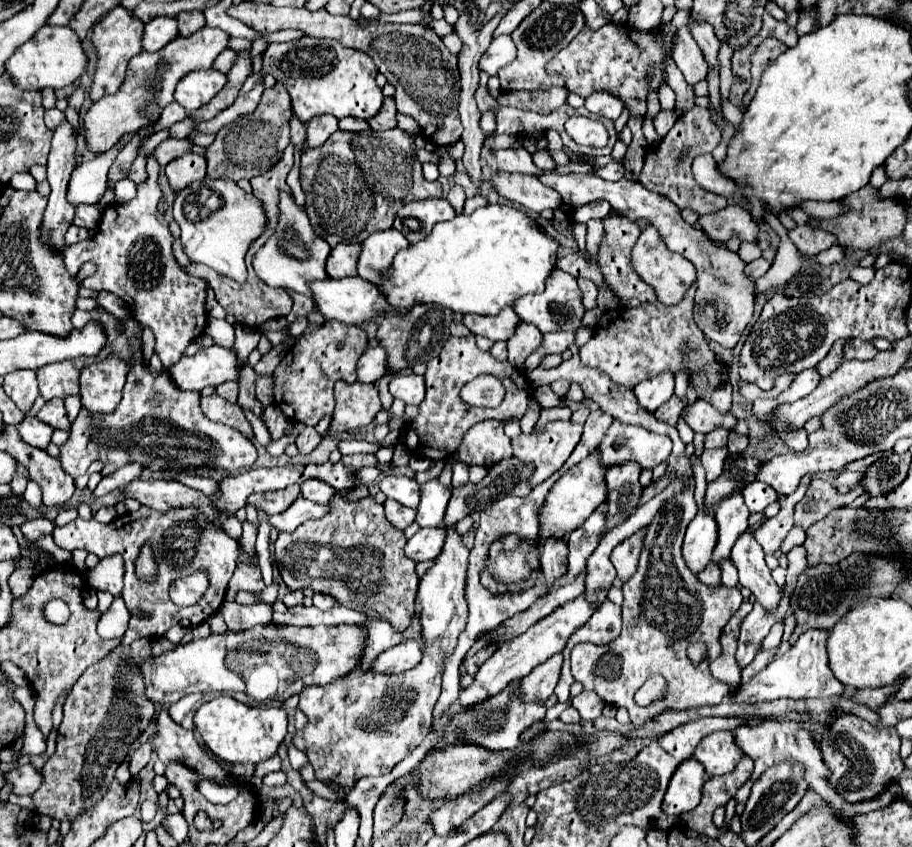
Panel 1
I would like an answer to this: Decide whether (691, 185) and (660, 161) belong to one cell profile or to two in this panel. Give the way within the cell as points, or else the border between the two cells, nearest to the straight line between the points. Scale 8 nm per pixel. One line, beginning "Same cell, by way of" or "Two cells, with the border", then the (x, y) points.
Same cell, by way of (671, 177)

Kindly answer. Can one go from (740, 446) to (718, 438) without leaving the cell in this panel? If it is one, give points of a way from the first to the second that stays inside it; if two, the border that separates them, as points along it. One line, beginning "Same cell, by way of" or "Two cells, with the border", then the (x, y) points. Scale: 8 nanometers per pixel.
Two cells, with the border (727, 446), (728, 437), (732, 430)

